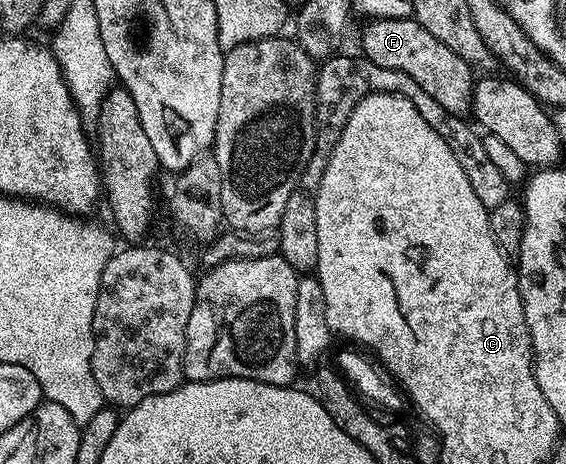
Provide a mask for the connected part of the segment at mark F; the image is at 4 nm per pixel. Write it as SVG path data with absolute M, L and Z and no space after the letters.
M413 17L376 18L365 23L362 30L362 50L366 61L384 68L388 72L396 71L416 80L420 88L446 108L450 114L462 116L470 110L470 96L474 93L475 71L467 62L460 60L452 48L440 44L428 28L424 28Z

